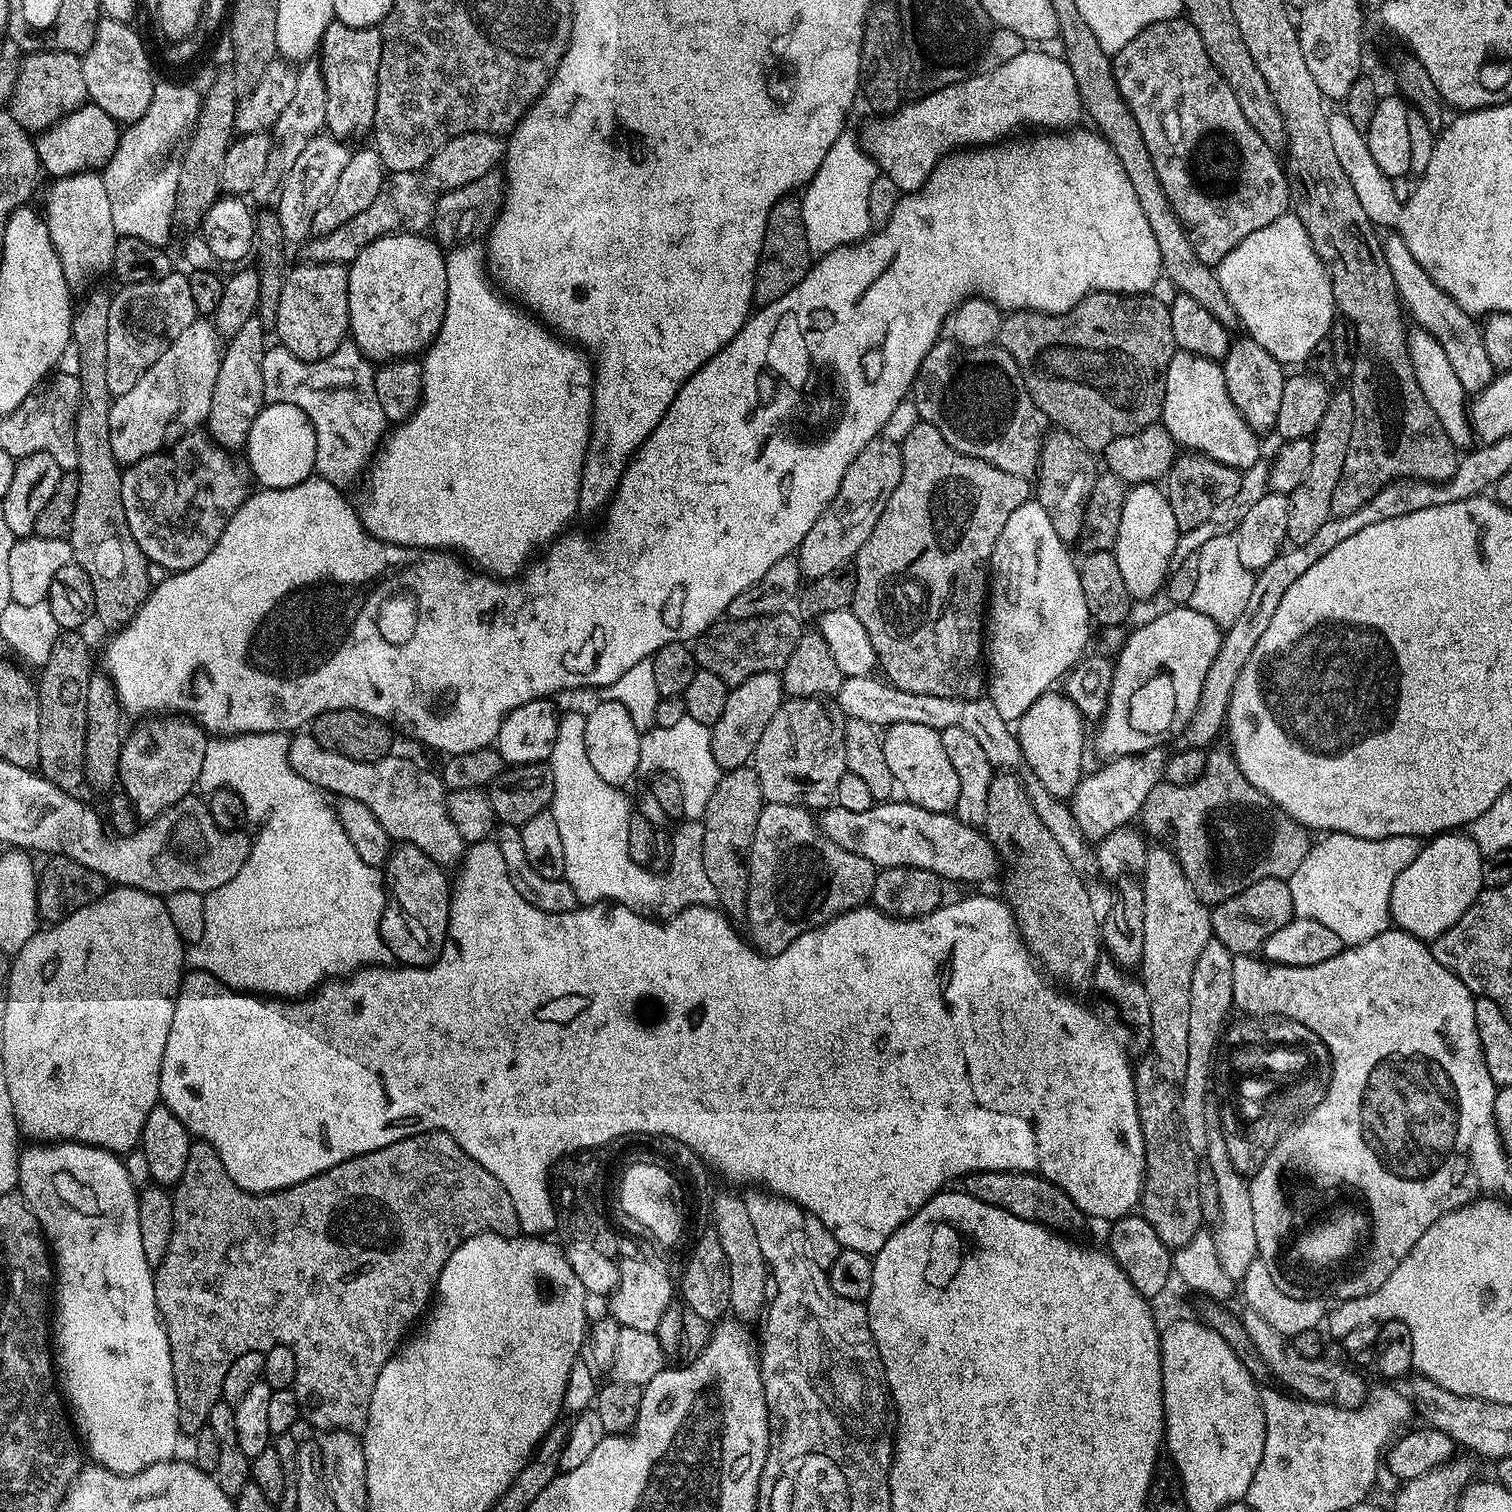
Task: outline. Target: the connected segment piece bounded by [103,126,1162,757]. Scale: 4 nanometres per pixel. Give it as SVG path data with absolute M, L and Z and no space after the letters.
M1084 126L1077 127L1075 130L1052 130L1047 134L1032 134L1029 136L1032 136L1029 140L1008 138L1003 142L987 146L976 146L971 150L957 150L945 156L943 160L938 162L938 166L932 171L928 181L917 192L901 195L898 206L894 208L894 214L890 214L890 222L886 222L884 228L875 229L871 234L865 236L859 244L854 244L847 248L836 248L833 252L821 255L813 263L811 270L806 274L806 278L802 278L802 282L798 282L798 286L794 286L794 290L790 290L790 294L782 294L782 298L778 298L778 302L770 302L757 307L749 315L748 321L742 326L742 330L738 330L738 334L734 334L732 341L726 346L722 346L722 350L718 350L718 354L714 354L714 358L707 360L687 380L682 386L682 390L678 390L674 402L670 402L670 410L666 410L666 414L662 414L662 422L658 422L658 426L654 426L651 434L644 439L644 445L624 465L624 473L620 479L620 485L616 488L616 493L612 495L612 500L608 503L606 509L606 515L603 517L603 519L605 518L604 529L593 540L588 536L583 536L580 532L565 531L563 535L548 545L543 555L533 559L525 567L524 571L515 578L503 580L500 578L487 578L478 574L475 574L476 576L468 576L467 572L454 560L456 558L451 553L426 548L403 548L397 544L387 544L374 538L369 532L364 531L364 524L360 521L359 513L354 509L353 503L351 506L343 494L340 493L343 491L337 485L330 483L328 480L323 480L321 476L315 474L299 482L296 486L290 486L288 489L261 487L257 490L258 492L253 491L248 500L242 502L238 514L234 514L234 518L230 518L230 522L226 522L226 530L222 530L222 538L218 538L218 542L214 542L214 550L210 550L210 554L206 554L206 558L202 558L202 562L198 562L198 566L194 566L185 572L174 572L165 575L163 577L165 580L161 584L159 581L152 591L148 593L146 602L136 611L136 616L128 624L125 624L123 628L119 629L113 635L116 637L105 646L105 669L103 668L103 671L108 679L112 681L113 688L116 689L116 696L120 700L121 709L127 715L129 712L132 716L140 716L136 718L148 718L153 714L179 714L185 718L191 717L205 732L213 737L227 738L229 736L250 734L251 732L284 732L292 734L297 730L303 729L300 728L303 724L304 727L311 725L312 720L318 718L318 714L326 714L330 710L349 708L350 710L362 710L362 714L370 714L374 718L383 720L391 725L397 733L405 732L410 739L417 740L418 743L425 744L426 747L433 748L436 752L444 752L443 755L449 757L495 745L496 735L506 718L506 714L510 714L510 710L518 710L518 706L526 706L526 702L555 697L555 692L564 692L567 688L599 688L599 690L604 690L609 684L617 682L618 678L622 678L635 663L649 659L662 646L695 641L697 637L703 635L709 627L727 613L730 602L734 602L734 598L738 598L738 594L742 594L742 590L754 586L754 582L758 582L762 578L762 574L766 574L766 570L770 570L770 566L774 566L774 562L793 555L799 549L800 543L806 538L806 534L810 534L810 526L814 526L814 522L818 522L822 510L826 510L829 502L834 498L834 494L838 494L838 486L842 486L842 478L846 474L850 462L854 462L854 458L858 458L858 454L862 449L871 440L877 439L884 432L884 427L890 419L890 414L893 414L899 404L906 400L912 385L916 383L916 375L926 358L926 354L930 354L930 350L941 339L942 333L940 331L943 328L945 331L946 321L962 301L974 296L983 296L984 299L997 304L1002 310L1046 312L1049 316L1057 316L1059 312L1070 311L1074 305L1084 299L1085 296L1089 296L1091 292L1151 293L1154 282L1162 274L1159 246L1155 242L1154 230L1150 230L1146 215L1139 208L1139 200L1137 195L1134 194L1134 186L1131 185L1126 170L1122 168L1122 162L1118 160L1118 155L1114 153L1105 137L1096 130L1087 132Z

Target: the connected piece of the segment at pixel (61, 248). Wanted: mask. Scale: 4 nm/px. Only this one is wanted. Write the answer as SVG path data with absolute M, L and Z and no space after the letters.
M99 171L79 172L73 176L62 176L48 192L46 219L50 230L50 242L54 242L58 258L62 262L64 277L69 285L76 286L91 272L112 271L114 246L118 239L115 232L110 198Z

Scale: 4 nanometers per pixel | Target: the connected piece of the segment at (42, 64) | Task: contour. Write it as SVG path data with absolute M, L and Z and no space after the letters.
M29 52L20 61L18 82L6 107L12 120L25 133L39 134L58 123L63 116L89 103L82 59L74 52Z

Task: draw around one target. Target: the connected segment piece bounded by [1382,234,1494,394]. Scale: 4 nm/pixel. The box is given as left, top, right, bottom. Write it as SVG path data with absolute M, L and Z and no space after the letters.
M1385 235L1382 243L1386 266L1390 266L1390 274L1394 274L1396 293L1400 296L1407 315L1411 319L1413 316L1416 319L1415 323L1419 327L1425 328L1438 342L1438 346L1442 346L1442 350L1446 350L1446 358L1450 358L1450 366L1454 366L1454 374L1458 374L1458 382L1462 382L1464 391L1469 394L1482 391L1492 381L1494 369L1490 358L1486 358L1486 346L1482 346L1481 325L1470 313L1462 310L1462 306L1458 306L1458 302L1454 302L1454 298L1450 298L1450 294L1446 294L1446 290L1442 290L1442 286L1438 286L1434 282L1434 278L1430 278L1430 274L1426 274L1426 270L1422 270L1422 266L1418 266L1414 254L1410 254L1410 246L1406 246L1406 242L1400 236Z

